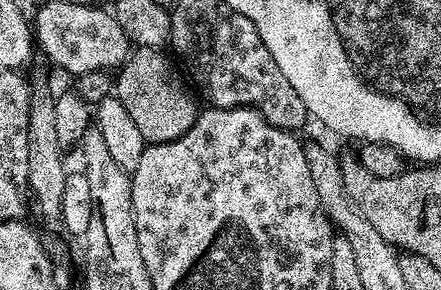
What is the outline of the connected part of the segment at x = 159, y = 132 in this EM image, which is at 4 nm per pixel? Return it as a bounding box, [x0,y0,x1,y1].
[114,47,199,144]

